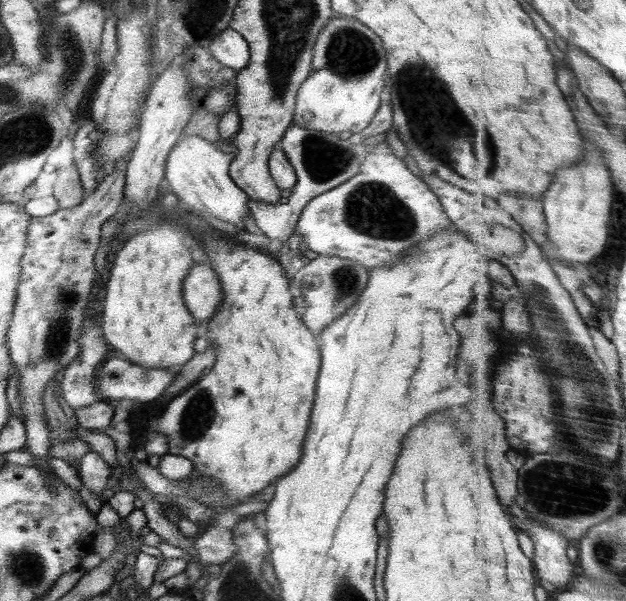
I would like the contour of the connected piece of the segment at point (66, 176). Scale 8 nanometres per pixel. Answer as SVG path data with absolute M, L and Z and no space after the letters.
M75 164L58 169L53 184L53 195L59 203L59 208L72 208L83 201L86 193L80 182L79 172Z

